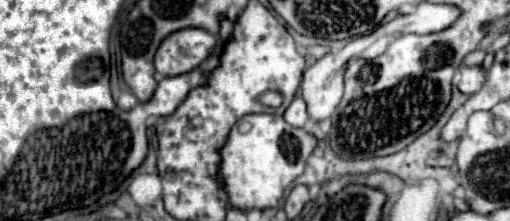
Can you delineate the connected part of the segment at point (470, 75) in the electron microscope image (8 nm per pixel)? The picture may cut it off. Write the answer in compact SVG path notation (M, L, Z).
M462 67L460 75L462 77L460 77L460 83L458 83L458 89L466 95L476 93L486 81L486 71L482 71L480 67Z

